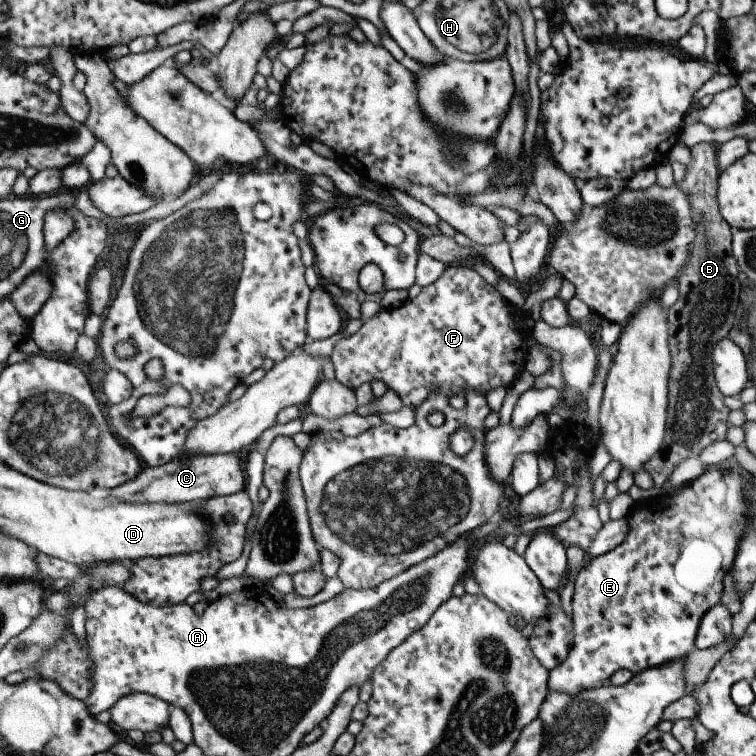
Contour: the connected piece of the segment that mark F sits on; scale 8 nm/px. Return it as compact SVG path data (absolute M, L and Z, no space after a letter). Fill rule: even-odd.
M456 264L447 265L447 270L443 272L443 276L437 280L434 284L430 286L423 287L422 291L412 300L408 300L404 305L395 309L383 309L380 314L377 314L374 318L366 320L365 324L357 334L349 336L349 338L343 338L337 346L335 346L335 351L331 357L332 363L334 364L334 372L336 375L336 380L341 382L344 386L351 388L353 391L357 391L363 384L367 382L373 382L373 380L380 380L383 382L388 389L393 390L402 400L404 406L409 406L413 408L419 408L427 398L433 392L419 392L420 384L424 386L434 385L439 386L444 391L441 394L447 396L450 393L452 396L457 398L458 395L464 396L467 386L471 390L477 390L481 394L487 395L487 392L495 390L495 388L509 387L515 380L519 377L519 374L526 369L530 352L531 352L531 340L535 338L532 335L533 328L528 328L526 325L527 317L530 315L529 307L523 308L523 310L517 310L511 305L511 300L507 300L507 296L503 296L503 292L499 292L499 288L495 288L493 284L486 281L479 272L473 270L469 264Z

